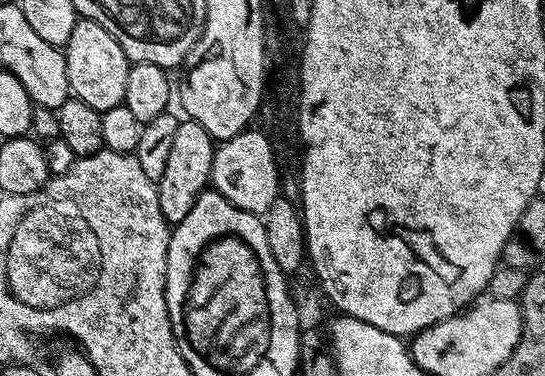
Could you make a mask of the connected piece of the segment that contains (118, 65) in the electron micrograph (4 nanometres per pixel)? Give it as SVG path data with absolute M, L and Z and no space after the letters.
M79 18L65 47L67 75L71 94L85 100L89 108L105 111L114 106L124 105L125 84L129 80L132 63L125 56L121 44L101 24L88 18Z

